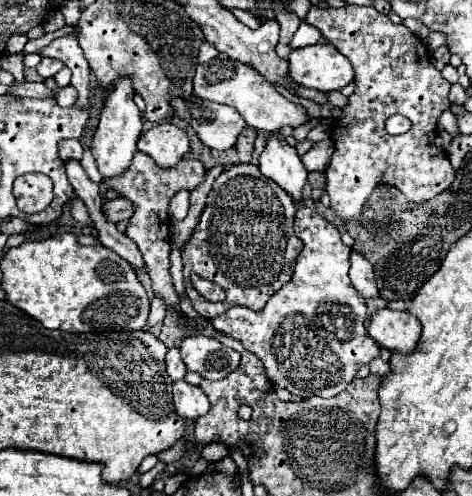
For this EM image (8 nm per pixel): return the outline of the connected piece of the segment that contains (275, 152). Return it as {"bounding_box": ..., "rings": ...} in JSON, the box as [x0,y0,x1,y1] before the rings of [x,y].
{"bounding_box":[259,135,309,203],"rings":[[[273,135],[259,159],[259,171],[285,189],[295,203],[299,203],[309,173],[303,167],[295,147],[289,147],[281,135]]]}

